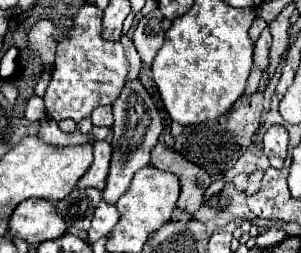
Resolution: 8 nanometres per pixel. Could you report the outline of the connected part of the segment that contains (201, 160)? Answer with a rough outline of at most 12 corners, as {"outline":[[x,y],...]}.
{"outline":[[263,95],[187,125],[173,149],[221,177],[251,145]]}

